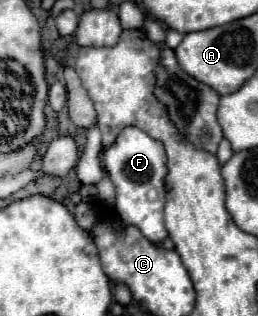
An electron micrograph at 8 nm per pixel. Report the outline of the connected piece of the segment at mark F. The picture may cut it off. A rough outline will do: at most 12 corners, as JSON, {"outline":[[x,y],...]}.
{"outline":[[126,127],[104,151],[116,213],[160,243],[166,153]]}

